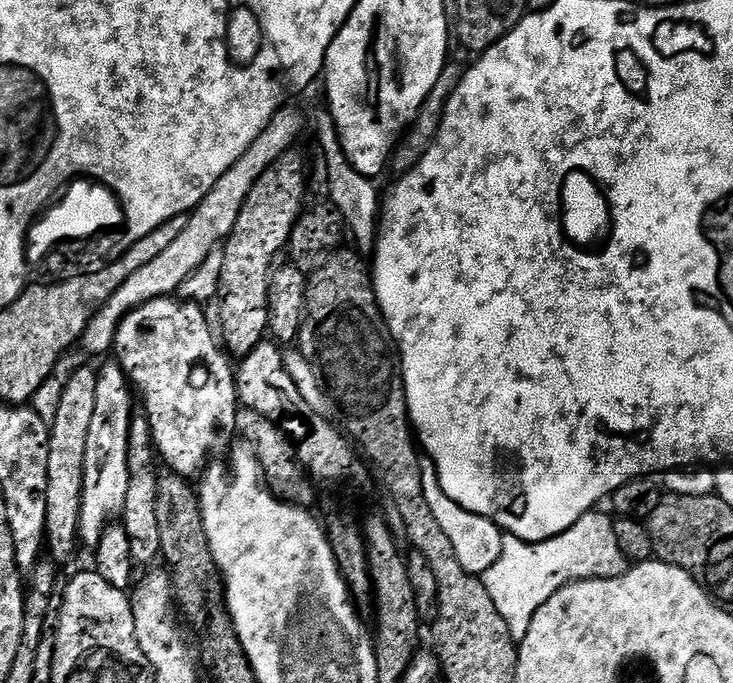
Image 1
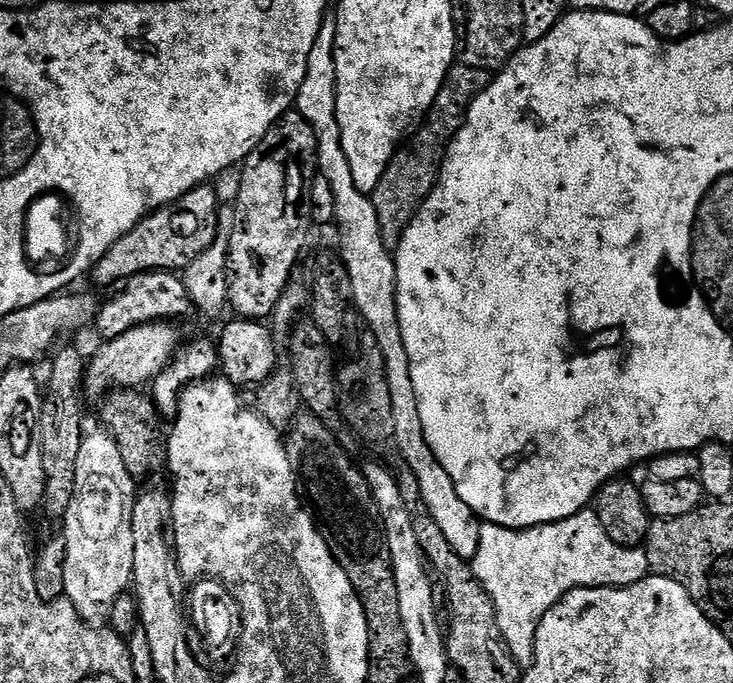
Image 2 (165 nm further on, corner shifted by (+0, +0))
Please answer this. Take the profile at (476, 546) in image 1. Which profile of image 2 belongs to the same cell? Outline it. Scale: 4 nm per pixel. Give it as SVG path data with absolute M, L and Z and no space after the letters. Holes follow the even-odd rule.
M325 15L318 38L314 42L314 50L310 50L310 62L306 62L306 78L302 78L302 86L296 95L295 111L310 122L316 135L316 159L319 175L324 176L334 192L334 223L340 235L340 254L342 265L348 271L353 305L360 311L362 319L368 323L372 331L374 347L382 354L386 382L390 386L390 410L392 411L392 440L404 459L407 471L418 482L418 490L426 510L431 514L438 530L463 560L471 562L478 550L481 521L475 512L458 498L458 490L442 470L438 458L434 458L434 450L426 442L426 434L422 430L422 418L418 414L418 398L414 394L414 382L410 378L410 362L406 358L406 346L402 342L402 330L398 322L396 309L396 262L390 246L382 238L382 230L378 222L378 210L374 210L374 202L369 193L358 190L354 186L354 174L350 174L350 162L346 162L346 154L342 150L342 138L336 113L336 18Z

